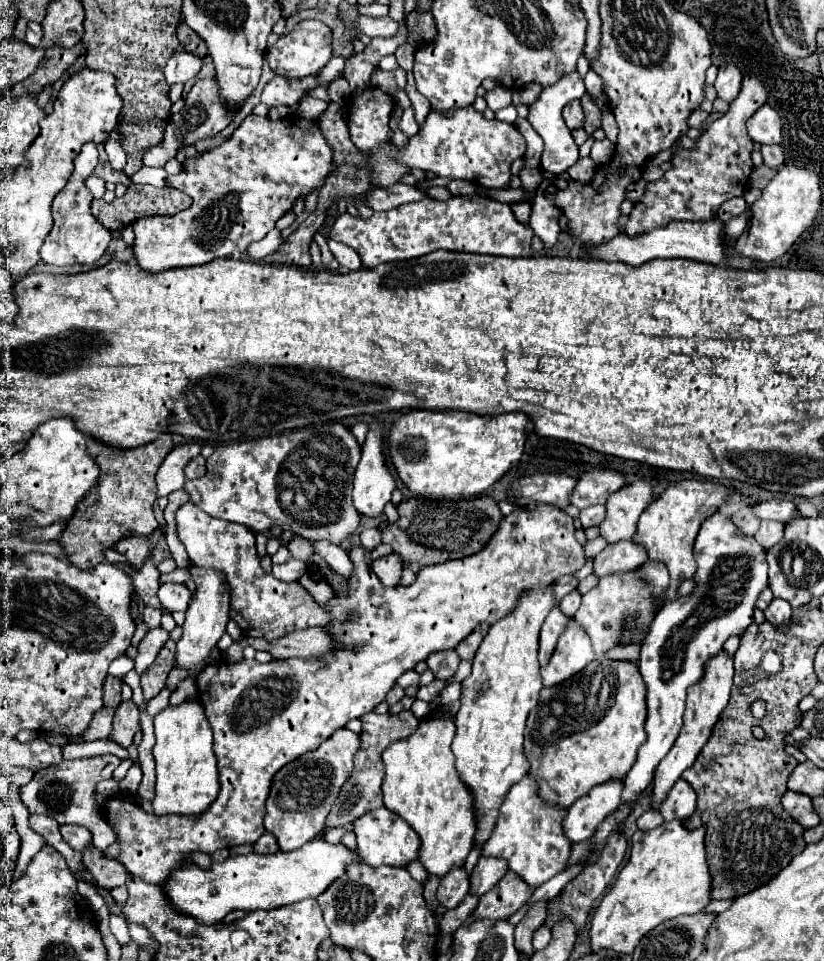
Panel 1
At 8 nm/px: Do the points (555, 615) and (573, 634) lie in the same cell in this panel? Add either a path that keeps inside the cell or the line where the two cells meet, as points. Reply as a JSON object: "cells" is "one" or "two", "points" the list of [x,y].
{"cells":"two","points":[[541,667],[546,666],[550,661],[556,649],[558,638],[561,637],[569,618]]}

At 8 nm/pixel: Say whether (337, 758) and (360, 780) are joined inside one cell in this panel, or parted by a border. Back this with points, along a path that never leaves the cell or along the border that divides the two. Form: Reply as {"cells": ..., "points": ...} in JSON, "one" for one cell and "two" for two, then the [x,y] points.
{"cells":"two","points":[[331,807],[333,807],[333,803],[337,800],[341,787],[345,785],[346,780],[349,780],[352,775],[354,754],[360,747],[359,734]]}

